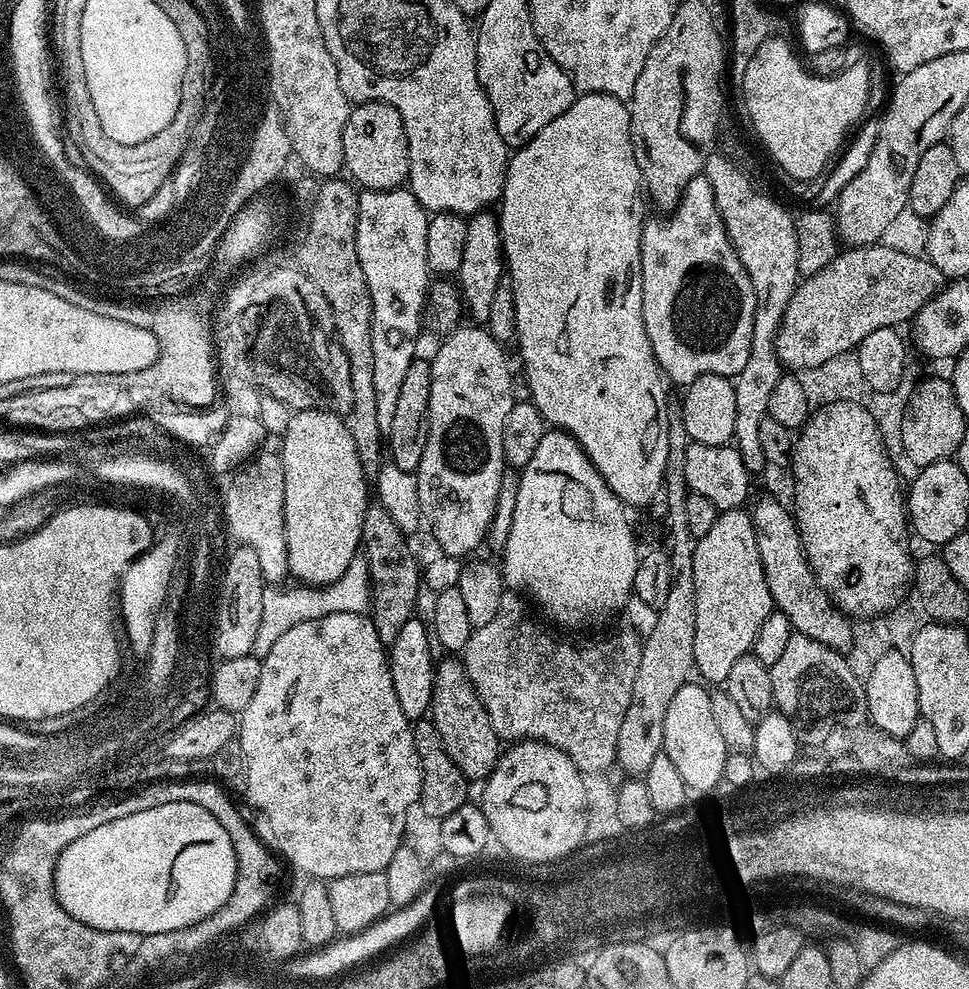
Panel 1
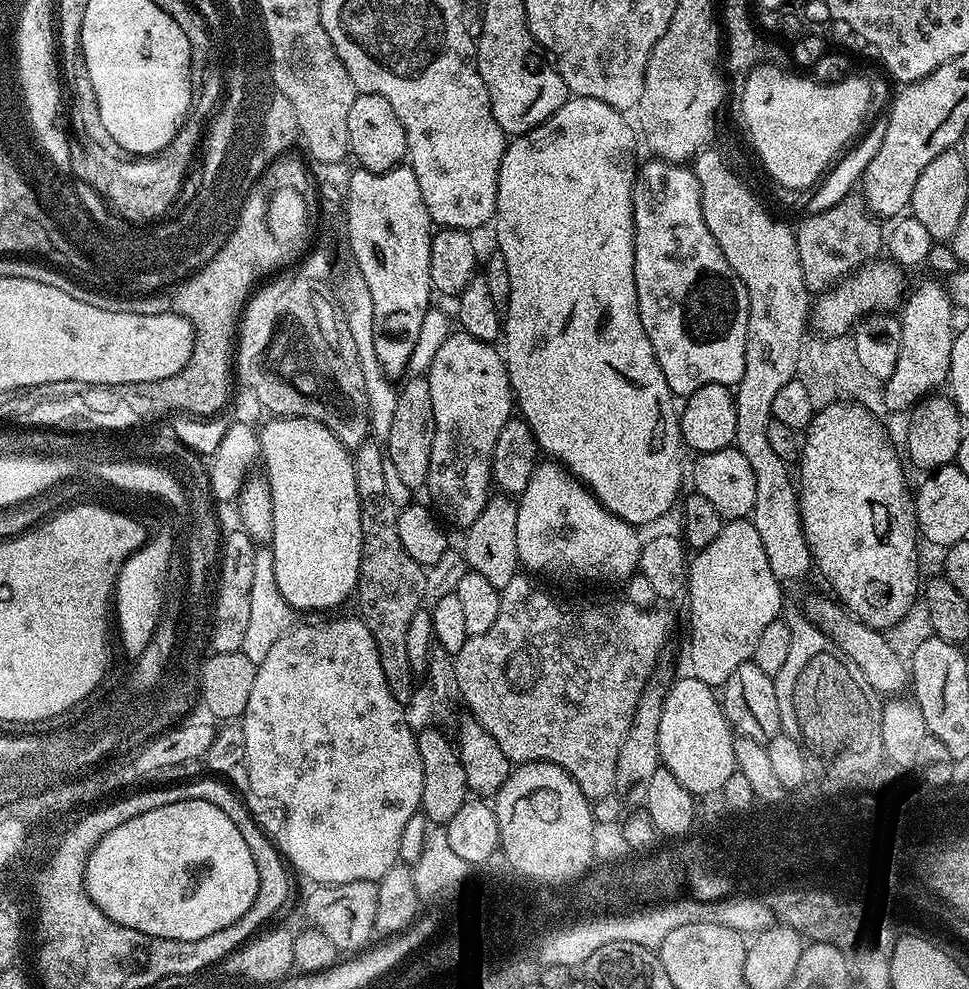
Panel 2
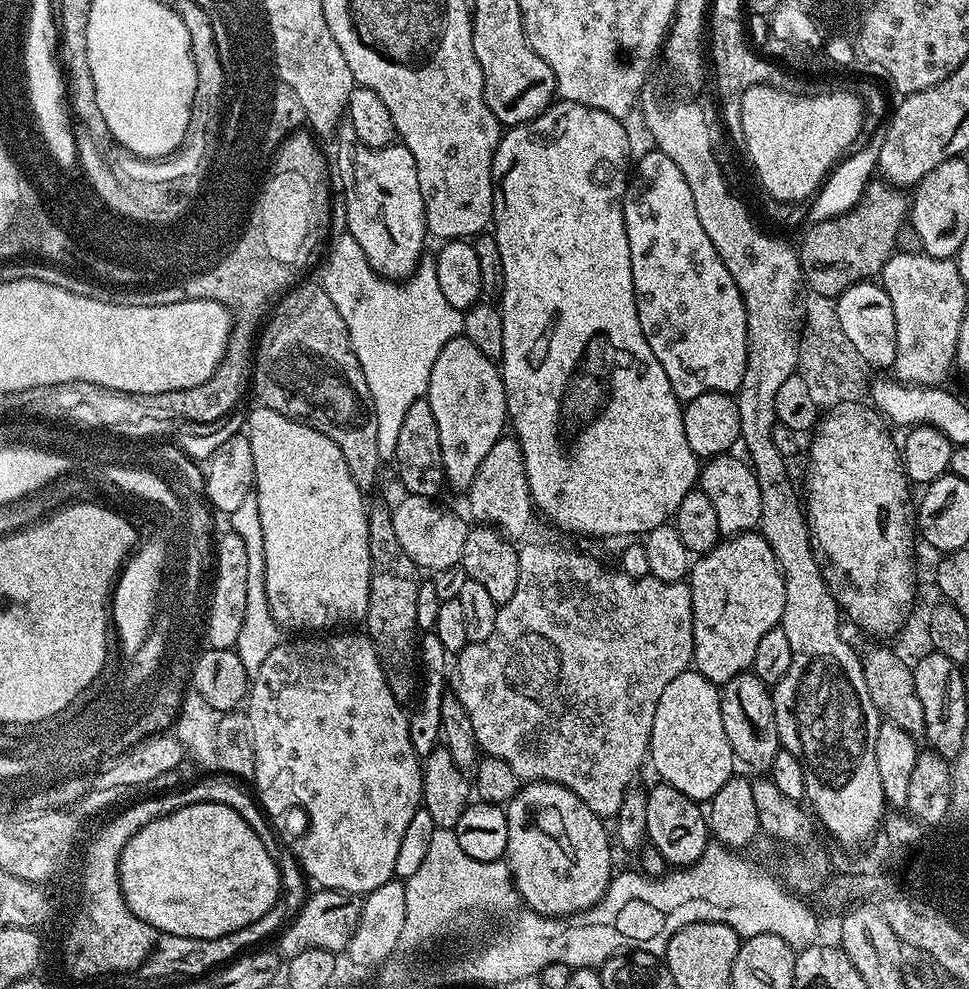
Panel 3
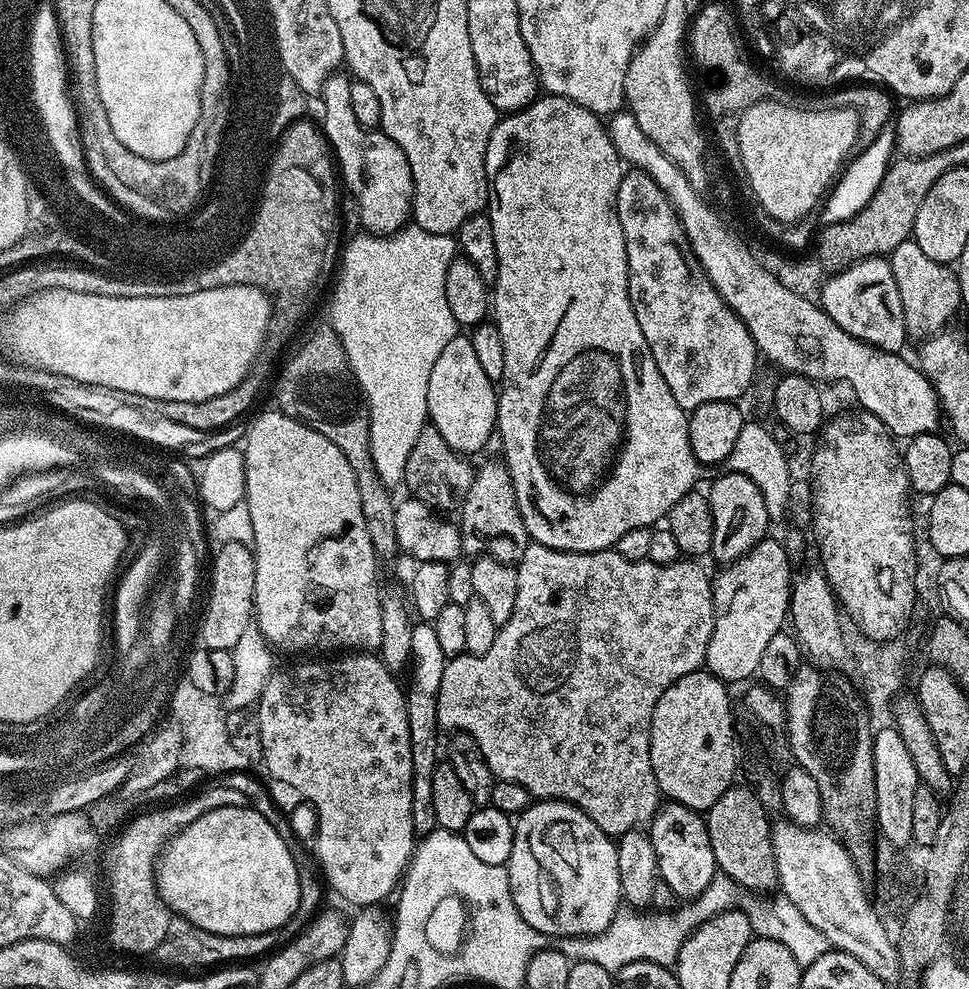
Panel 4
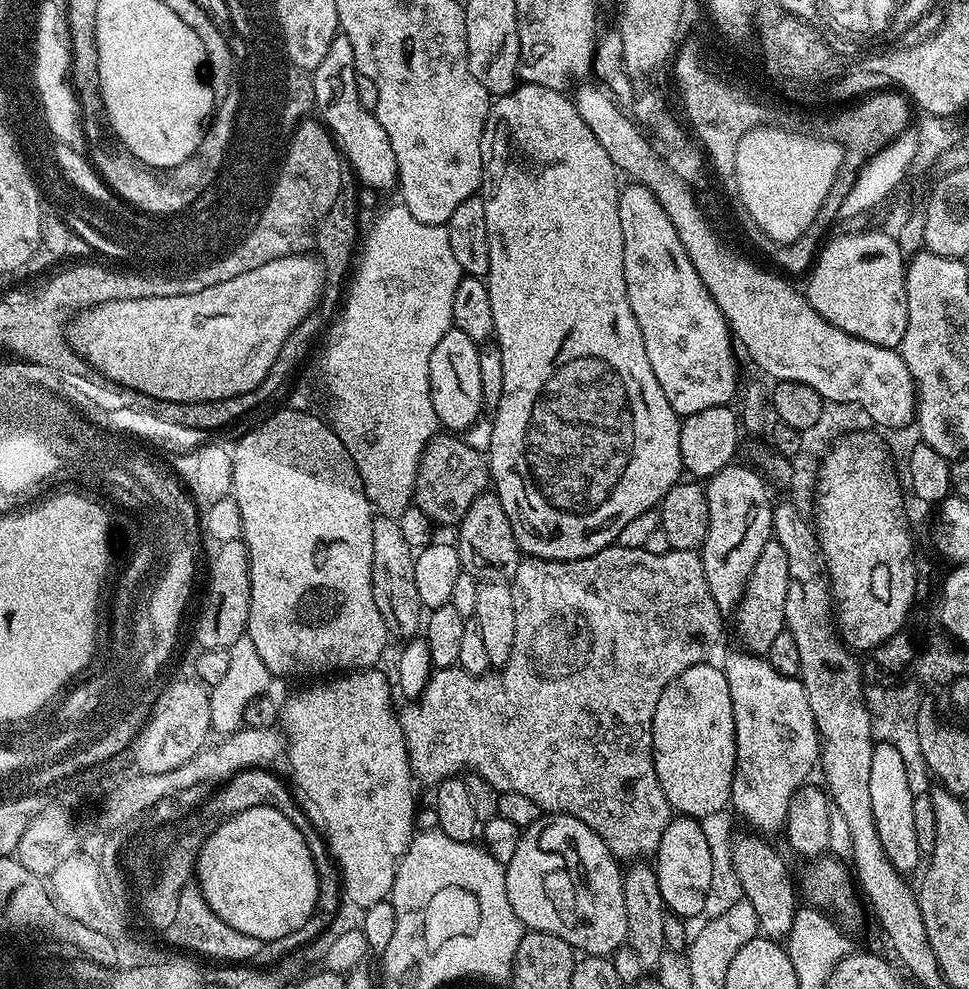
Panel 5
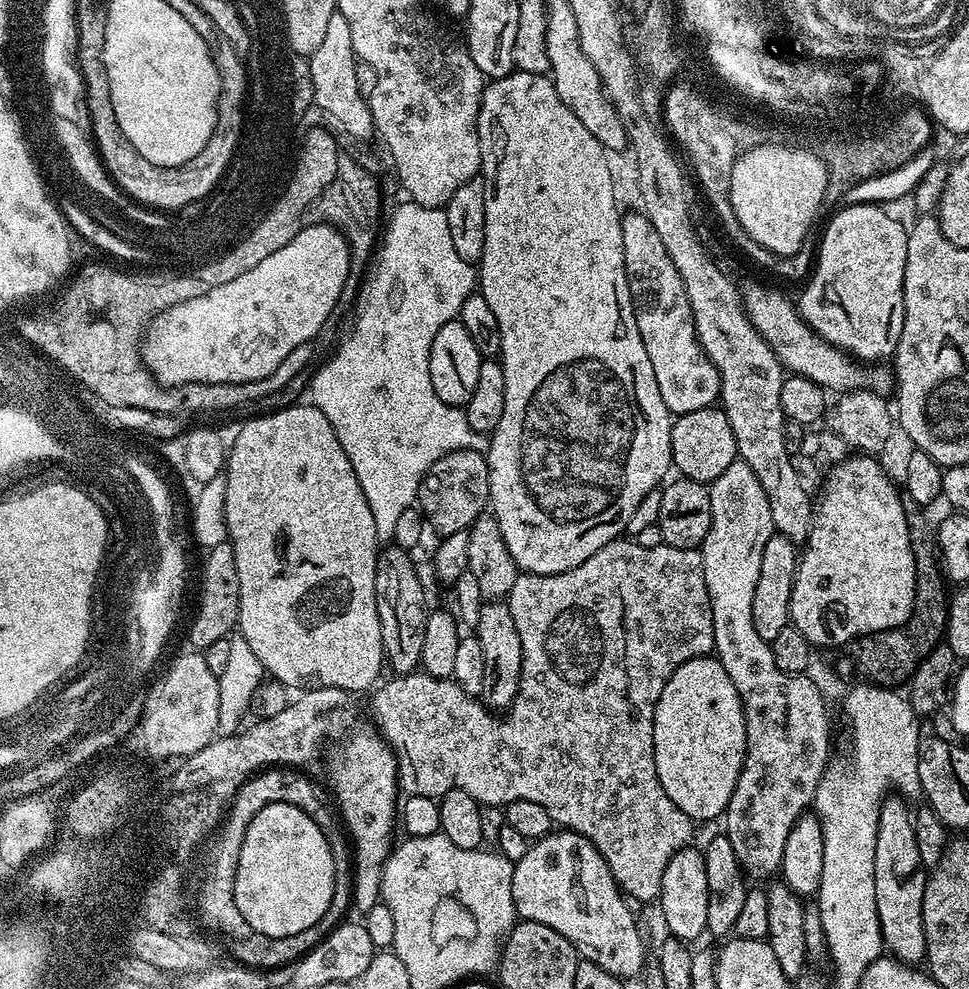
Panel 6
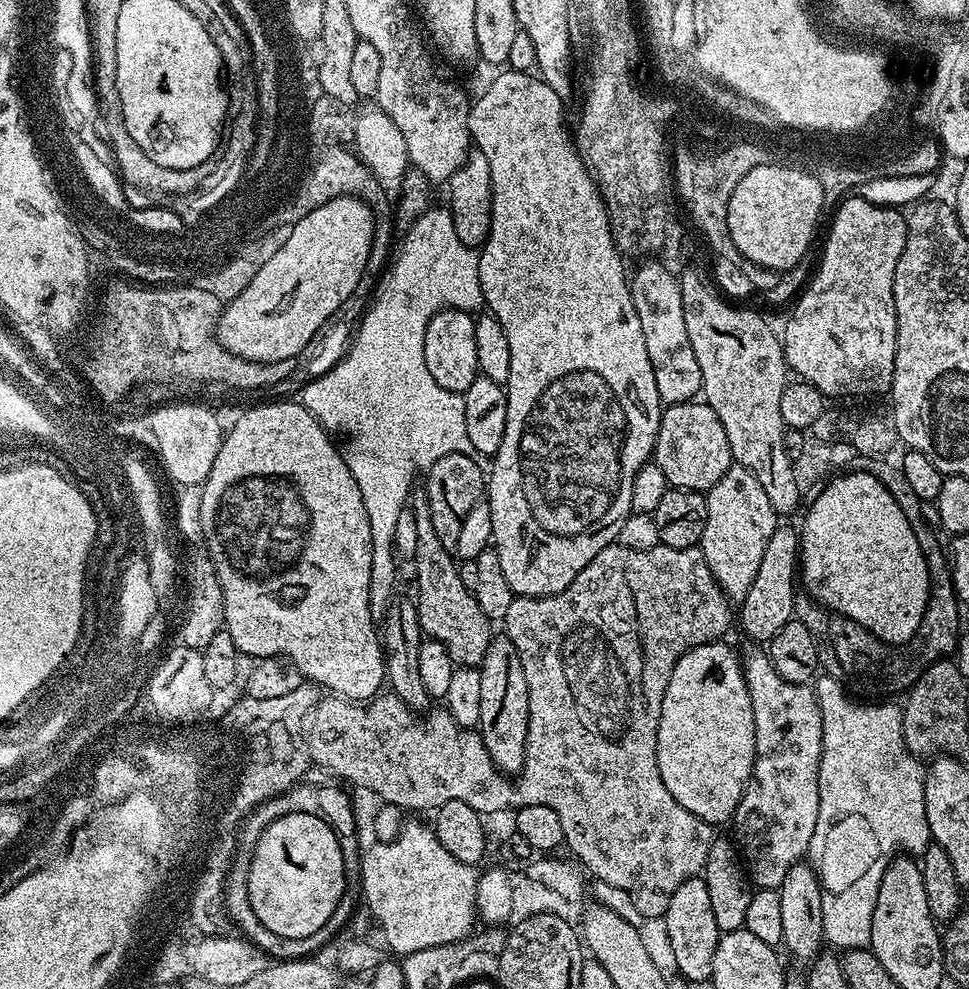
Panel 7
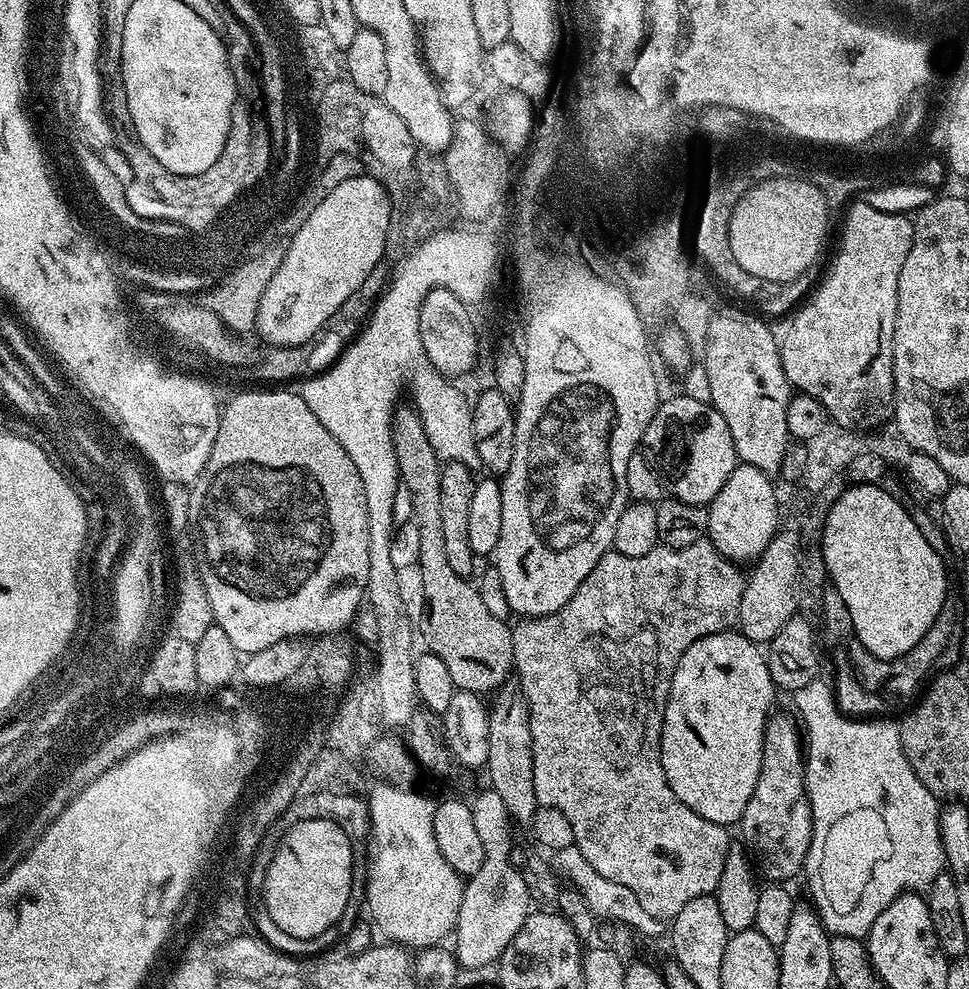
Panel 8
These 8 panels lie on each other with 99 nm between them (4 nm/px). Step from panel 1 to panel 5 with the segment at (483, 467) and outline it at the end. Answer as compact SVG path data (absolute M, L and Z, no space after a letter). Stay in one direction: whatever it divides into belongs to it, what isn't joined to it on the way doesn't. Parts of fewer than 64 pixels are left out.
M451 328L442 334L434 354L430 354L430 390L434 402L434 414L441 425L448 430L467 430L481 419L482 377L478 375L478 354L480 349L462 330Z

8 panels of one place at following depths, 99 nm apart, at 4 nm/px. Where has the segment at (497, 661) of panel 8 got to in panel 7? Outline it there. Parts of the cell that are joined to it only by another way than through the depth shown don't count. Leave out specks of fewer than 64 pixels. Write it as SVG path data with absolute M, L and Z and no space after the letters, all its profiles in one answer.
M413 491L410 509L418 524L418 546L414 559L416 566L414 603L421 633L427 639L442 642L453 664L475 668L484 661L484 655L494 635L493 625L486 618L486 614L482 614L482 606L478 606L475 591L472 591L469 585L468 588L464 585L464 576L460 573L461 565L457 557L448 552L446 546L442 546L438 533L434 530L427 491Z

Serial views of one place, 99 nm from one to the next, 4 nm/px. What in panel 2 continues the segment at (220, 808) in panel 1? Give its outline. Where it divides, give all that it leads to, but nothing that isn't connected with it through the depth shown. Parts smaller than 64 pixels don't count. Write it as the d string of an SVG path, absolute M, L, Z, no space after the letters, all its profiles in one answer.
M216 778L216 786L204 786L204 794L206 802L210 802L214 806L218 806L226 814L226 818L230 818L230 822L234 822L234 826L238 826L238 830L242 830L242 838L246 841L246 846L250 846L250 854L254 854L256 859L256 865L258 866L258 894L254 898L254 906L250 908L239 919L238 922L232 923L222 930L224 933L224 952L228 948L232 948L236 942L240 942L260 920L264 918L270 918L270 912L274 908L279 908L282 910L284 908L284 903L286 902L287 888L290 885L290 879L288 879L288 872L290 873L289 865L286 863L281 849L263 832L262 829L256 825L256 820L254 817L248 813L248 808L243 804L241 797L238 795L235 788L231 784Z

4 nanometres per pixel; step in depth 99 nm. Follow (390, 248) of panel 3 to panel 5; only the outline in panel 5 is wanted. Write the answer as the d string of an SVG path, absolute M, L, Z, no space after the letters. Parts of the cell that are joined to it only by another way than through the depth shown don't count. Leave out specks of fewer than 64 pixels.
M337 34L330 42L326 55L310 73L312 100L316 103L315 115L329 130L347 167L356 171L355 179L363 187L365 184L376 192L384 192L387 188L395 189L398 184L398 162L394 158L390 138L386 138L386 130L382 130L382 122L378 122L375 111L358 102L357 75L354 46L350 46L350 38Z

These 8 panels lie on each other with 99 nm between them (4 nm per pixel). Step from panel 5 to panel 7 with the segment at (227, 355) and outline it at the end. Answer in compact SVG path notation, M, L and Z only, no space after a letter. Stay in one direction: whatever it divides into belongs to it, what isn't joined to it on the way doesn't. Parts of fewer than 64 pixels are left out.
M339 196L306 214L294 226L290 238L270 258L270 262L263 264L258 274L254 274L250 286L246 286L234 299L223 305L218 321L218 336L225 350L232 352L234 356L262 364L296 358L310 342L315 331L358 286L358 278L362 278L366 262L370 258L372 235L378 226L377 221L372 219L372 209L356 196Z

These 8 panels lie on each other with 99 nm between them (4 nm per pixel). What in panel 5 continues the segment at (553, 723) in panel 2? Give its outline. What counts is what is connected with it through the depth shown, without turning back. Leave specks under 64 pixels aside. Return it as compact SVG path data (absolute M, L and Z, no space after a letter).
M615 543L610 548L603 548L577 560L543 560L530 556L521 559L510 583L514 594L514 650L504 667L482 676L470 674L459 666L435 669L420 696L405 703L404 709L399 709L400 725L406 738L413 777L419 783L421 780L424 784L435 786L465 770L476 773L496 788L498 793L526 794L526 798L538 802L545 813L561 812L586 822L586 826L590 826L590 830L594 830L594 834L598 834L598 838L606 842L617 861L636 862L641 858L651 857L658 842L662 842L662 834L674 815L666 794L662 794L662 786L654 770L654 710L658 706L658 698L662 698L662 690L666 690L666 686L670 686L670 682L674 682L674 678L678 678L682 670L690 670L690 666L705 663L709 659L708 651L719 642L720 631L724 628L725 617L710 594L710 586L706 586L706 574L699 551L673 550L666 554L650 554L644 547L627 548Z

